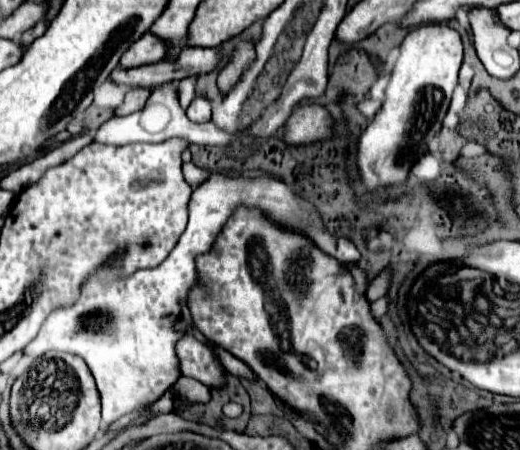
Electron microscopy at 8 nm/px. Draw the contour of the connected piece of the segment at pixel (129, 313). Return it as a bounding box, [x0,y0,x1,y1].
[22,176,292,426]

